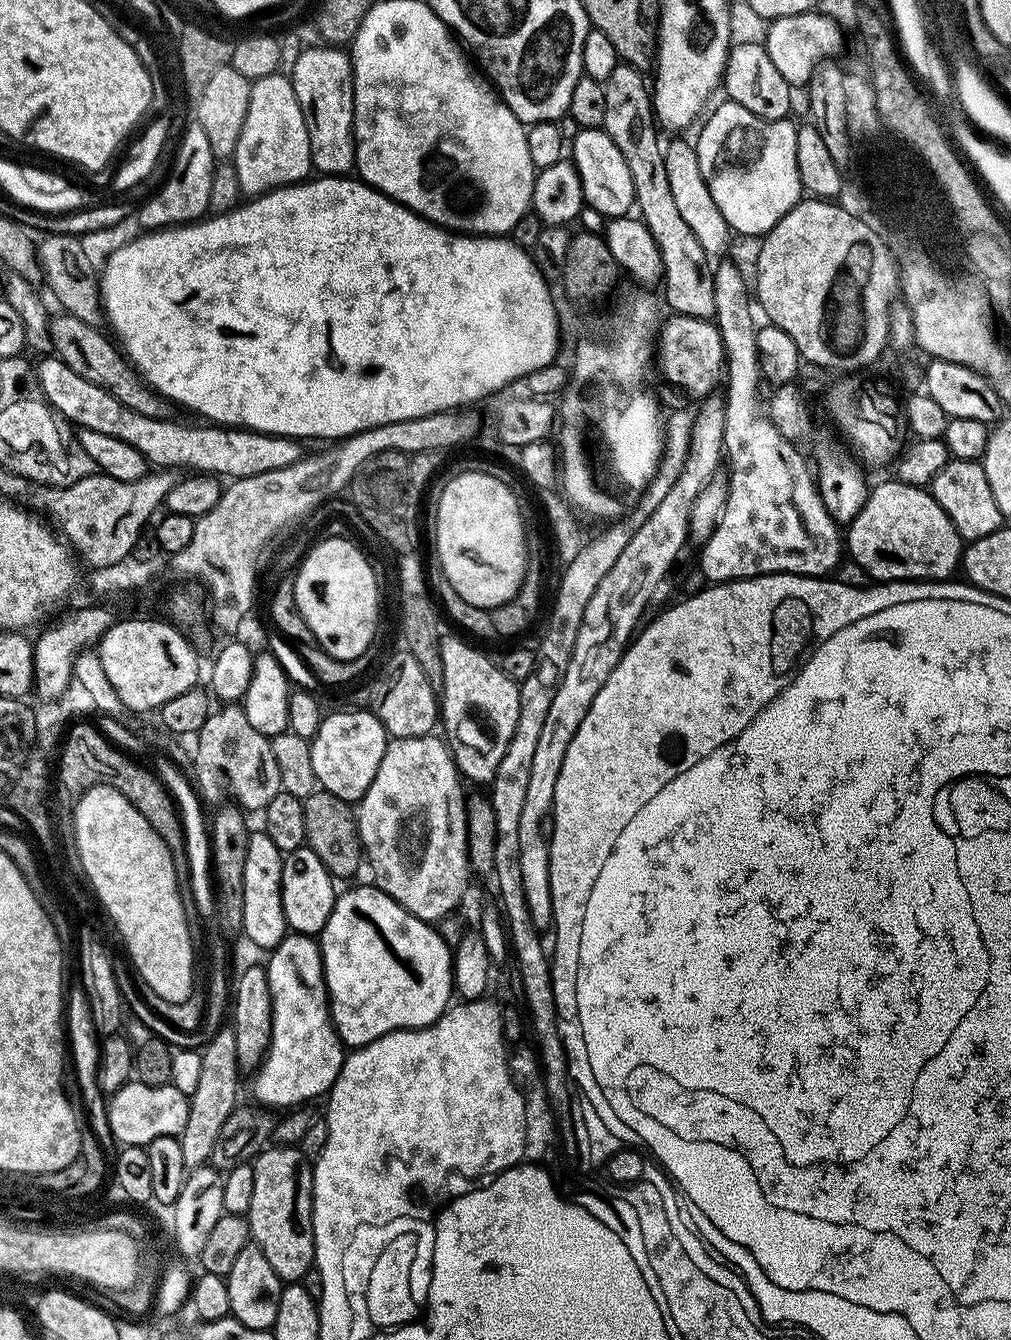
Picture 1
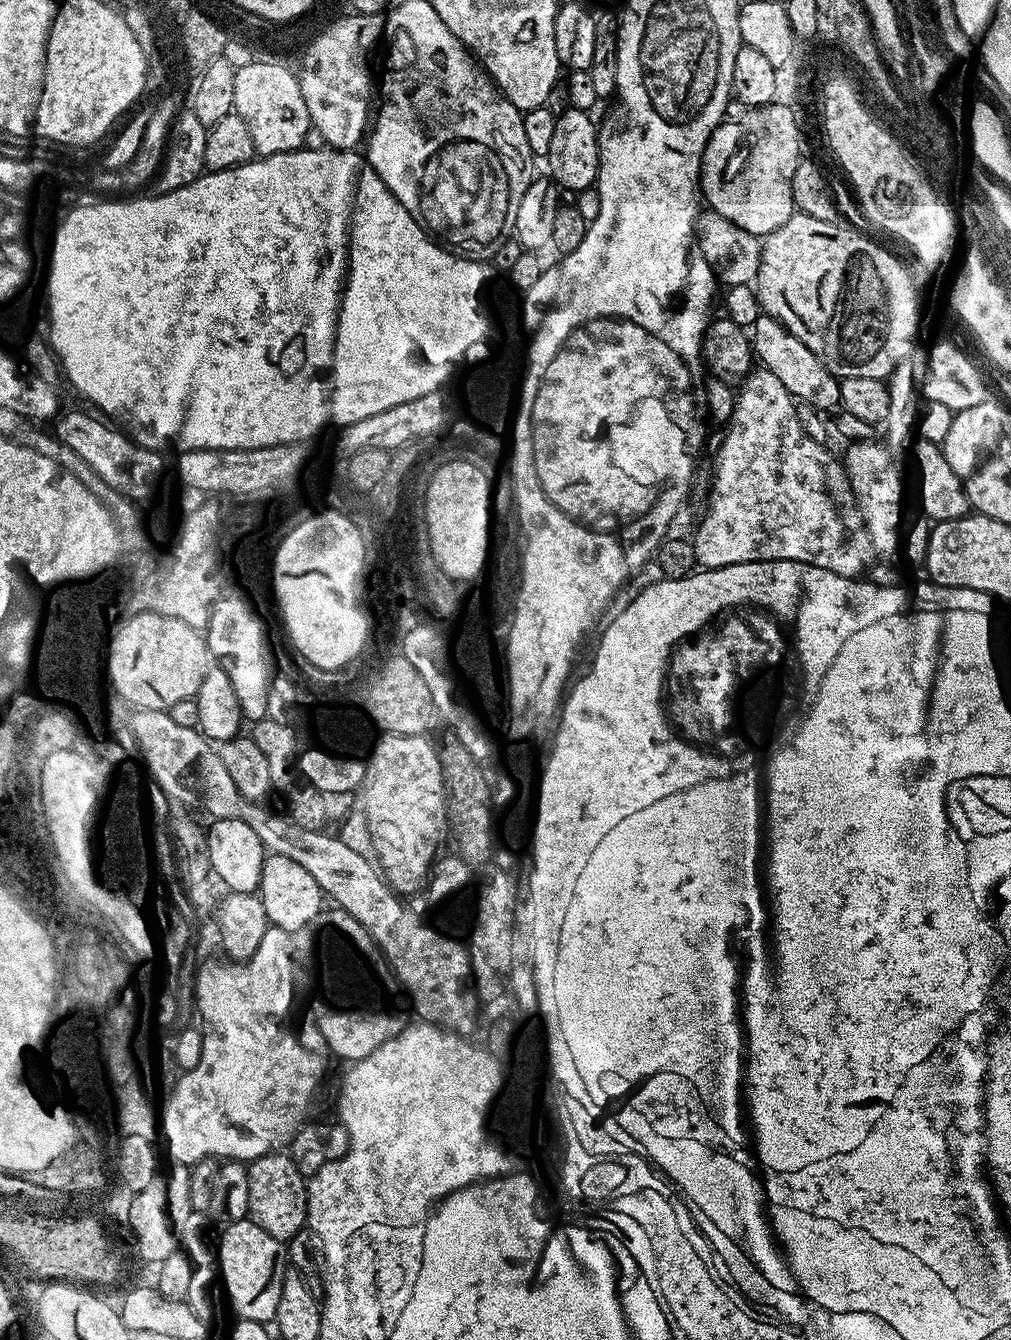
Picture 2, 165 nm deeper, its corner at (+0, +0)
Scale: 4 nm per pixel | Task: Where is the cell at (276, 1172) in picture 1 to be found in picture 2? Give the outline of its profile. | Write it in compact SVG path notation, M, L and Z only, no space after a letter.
M283 1151L267 1152L265 1156L248 1164L250 1178L250 1206L248 1216L266 1234L282 1242L292 1240L298 1233L305 1231L308 1223L308 1185L306 1178L294 1166L291 1155Z

